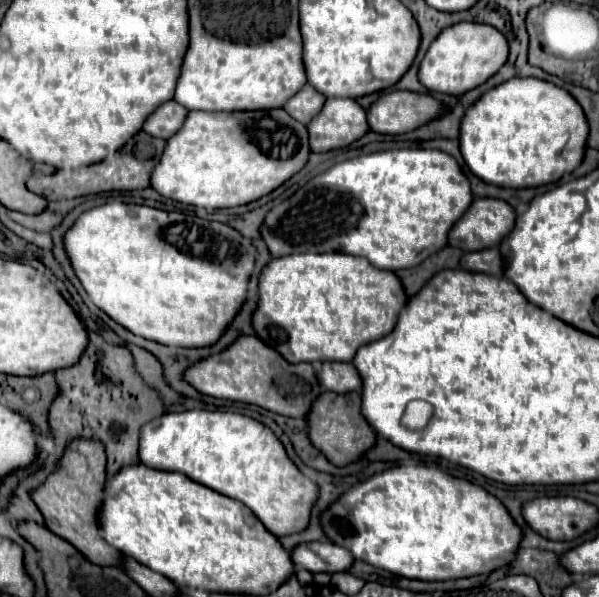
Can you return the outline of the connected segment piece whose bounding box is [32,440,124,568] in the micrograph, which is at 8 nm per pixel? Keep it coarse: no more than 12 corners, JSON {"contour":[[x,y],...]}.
{"contour":[[72,442],[32,494],[48,530],[120,568],[98,514],[104,446]]}

